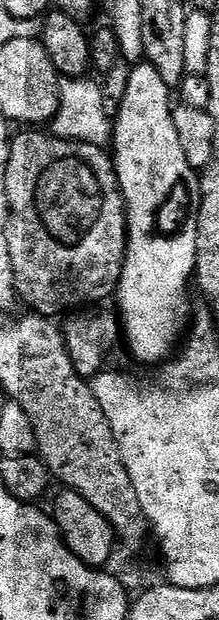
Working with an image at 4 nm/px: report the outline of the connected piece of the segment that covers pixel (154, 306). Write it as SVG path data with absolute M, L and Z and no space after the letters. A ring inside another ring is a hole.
M135 65L130 72L128 92L124 92L124 100L112 126L114 170L118 174L122 198L126 201L128 229L126 264L118 281L116 310L120 315L124 340L126 336L135 360L147 362L150 366L157 362L165 363L175 353L174 345L181 338L183 341L188 330L188 319L191 317L190 294L186 289L192 286L196 278L194 269L202 183L199 171L194 170L192 164L188 164L188 156L184 156L184 148L180 145L170 94L172 88L164 84L163 77L154 66Z

